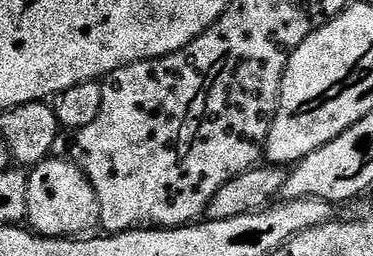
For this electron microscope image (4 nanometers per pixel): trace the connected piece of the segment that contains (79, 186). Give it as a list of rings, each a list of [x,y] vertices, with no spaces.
[[[49,156],[48,160],[31,166],[28,173],[30,191],[26,191],[27,224],[33,233],[41,233],[43,237],[79,238],[99,226],[98,195],[90,183],[90,179],[79,169],[75,161],[71,159],[63,161],[62,158],[56,156]]]

